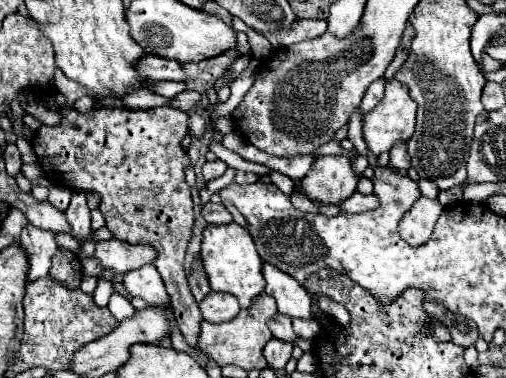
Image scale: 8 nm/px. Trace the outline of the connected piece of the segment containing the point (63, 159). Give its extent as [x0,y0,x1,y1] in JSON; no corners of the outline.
[32,98,202,348]

